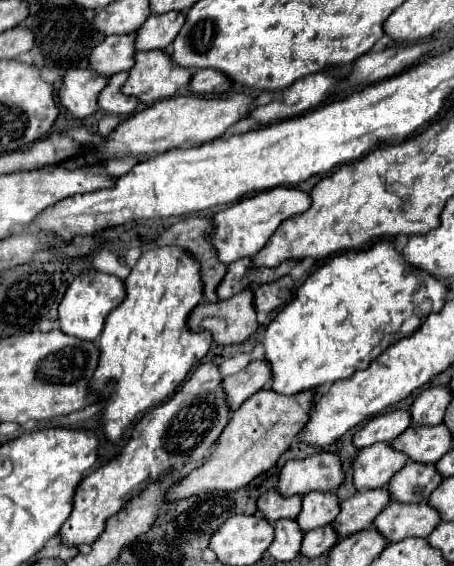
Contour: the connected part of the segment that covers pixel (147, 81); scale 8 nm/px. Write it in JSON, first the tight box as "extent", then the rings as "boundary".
{"extent":[123,51,191,103],"boundary":[[[139,51],[135,55],[135,67],[129,71],[129,79],[123,85],[123,93],[135,95],[139,101],[153,103],[177,95],[179,89],[189,85],[191,77],[191,69],[175,67],[169,51]]]}

